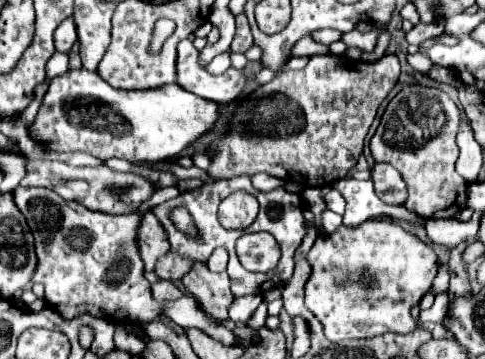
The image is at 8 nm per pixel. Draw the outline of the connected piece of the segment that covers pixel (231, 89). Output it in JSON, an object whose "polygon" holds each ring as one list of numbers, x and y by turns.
{"polygon":[[185,38,177,46,177,66,175,76,177,84,187,92,213,100,219,104,239,100,245,96,245,76,237,68,229,68,221,76,211,76,203,66,197,64,197,50,193,48,191,38]]}

